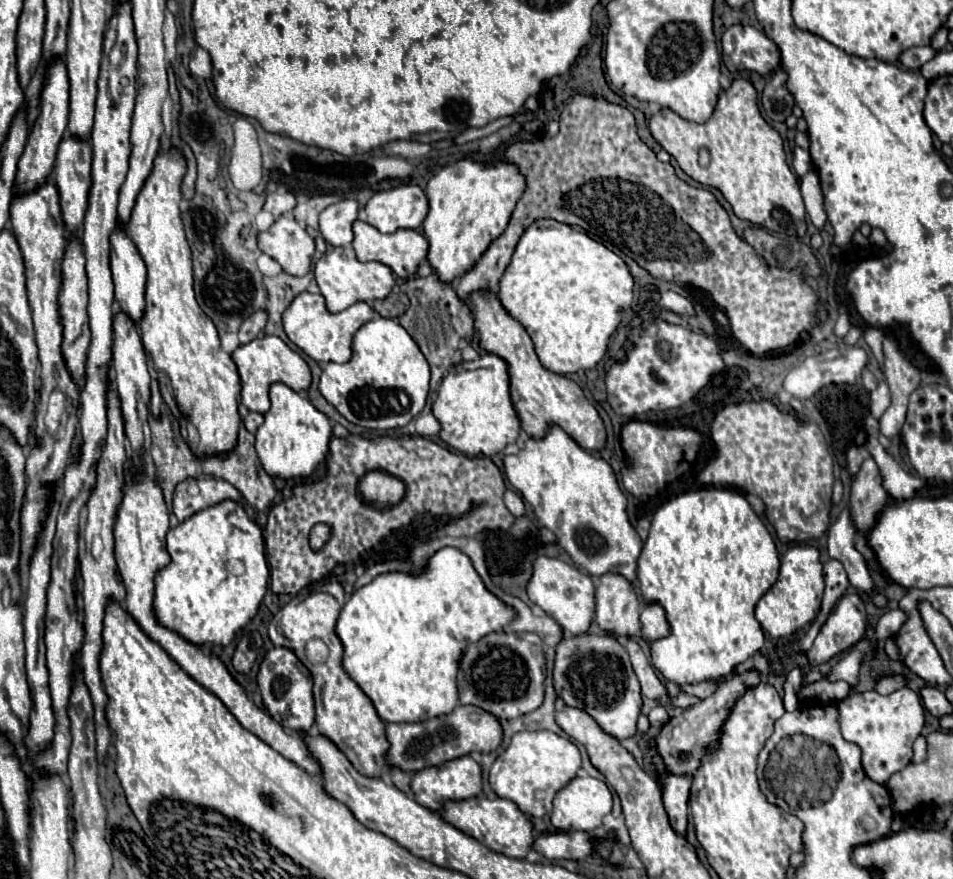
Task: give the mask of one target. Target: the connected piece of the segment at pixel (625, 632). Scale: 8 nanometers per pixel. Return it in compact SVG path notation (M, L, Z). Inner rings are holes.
M604 574L596 588L596 622L604 632L634 638L640 632L640 596L620 574Z

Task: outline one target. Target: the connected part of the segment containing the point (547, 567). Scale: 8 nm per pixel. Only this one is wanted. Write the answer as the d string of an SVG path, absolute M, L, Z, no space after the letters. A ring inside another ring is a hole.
M538 556L532 562L532 578L528 582L528 598L538 604L548 616L552 616L570 634L584 634L594 616L594 584L580 568L570 566L558 558Z

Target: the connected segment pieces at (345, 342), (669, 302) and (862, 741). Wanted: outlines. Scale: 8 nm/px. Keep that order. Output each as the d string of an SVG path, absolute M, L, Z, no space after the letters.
M300 292L292 304L284 310L282 314L282 324L286 336L310 358L316 362L348 362L350 360L350 346L356 330L376 318L376 312L370 308L366 302L356 302L350 308L332 314L326 310L326 302L322 294L310 294L310 292Z
M672 290L662 292L662 294L658 296L658 306L660 306L660 308L668 308L668 310L672 310L672 312L684 312L684 314L688 314L688 316L694 314L692 302L686 300L684 296L672 292Z
M902 688L888 696L880 696L878 692L858 692L858 694L850 694L848 698L844 698L844 702L838 704L838 712L840 712L842 736L862 748L862 768L864 768L866 776L872 782L886 786L890 776L900 772L912 760L912 744L922 732L924 708L922 708L918 692L914 692L910 688Z

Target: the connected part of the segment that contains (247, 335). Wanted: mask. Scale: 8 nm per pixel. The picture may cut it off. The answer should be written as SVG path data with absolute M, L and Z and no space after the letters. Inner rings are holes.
M254 312L250 318L244 320L244 324L240 326L240 332L238 332L238 340L240 340L240 346L242 344L248 344L252 342L254 338L258 338L264 330L264 324L266 324L266 312Z

